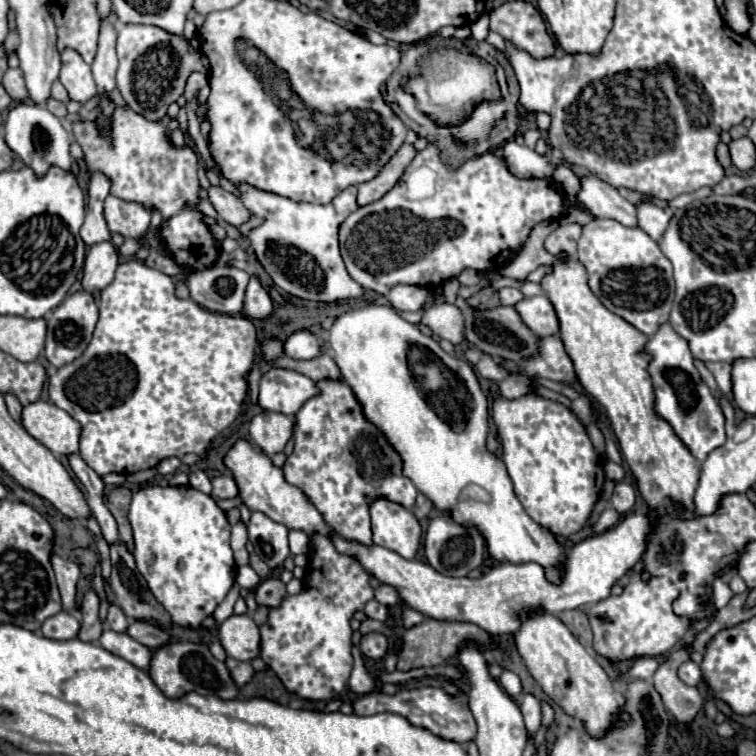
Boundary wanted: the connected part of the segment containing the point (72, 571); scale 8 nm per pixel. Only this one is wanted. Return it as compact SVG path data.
M52 555L52 567L56 573L56 583L62 595L62 607L66 611L74 611L76 609L76 581L80 577L80 569L76 563L60 559L58 555Z

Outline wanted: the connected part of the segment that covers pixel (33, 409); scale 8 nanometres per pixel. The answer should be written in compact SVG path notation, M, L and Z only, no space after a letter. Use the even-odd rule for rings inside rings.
M36 401L22 411L24 429L54 455L78 453L82 427L66 411L46 401Z

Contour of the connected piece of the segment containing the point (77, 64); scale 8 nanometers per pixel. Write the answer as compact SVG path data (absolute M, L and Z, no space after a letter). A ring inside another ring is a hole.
M74 49L62 51L60 81L66 87L70 99L78 103L86 103L96 95L96 83L92 79L90 65L86 65L86 61L82 61L80 53Z

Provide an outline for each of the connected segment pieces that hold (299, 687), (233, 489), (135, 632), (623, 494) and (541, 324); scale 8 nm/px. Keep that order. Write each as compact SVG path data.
M310 535L304 591L284 597L278 607L270 609L268 621L260 627L262 659L266 657L266 665L288 691L308 701L330 701L342 693L352 671L350 619L356 611L364 611L366 601L374 599L370 581L372 573L356 557L338 553L328 535Z
M214 477L212 487L214 499L234 499L238 495L238 487L232 477Z
M134 621L128 627L128 635L132 639L136 639L138 643L150 647L150 649L158 649L158 645L166 645L166 641L170 641L170 633L166 633L164 629L156 627L156 625L148 625L142 621Z
M620 481L616 483L616 489L614 489L614 495L612 495L612 507L620 513L620 515L626 515L636 503L636 491L632 485Z
M546 295L524 297L522 301L518 301L518 305L514 305L514 309L534 335L538 337L558 335L558 319Z

